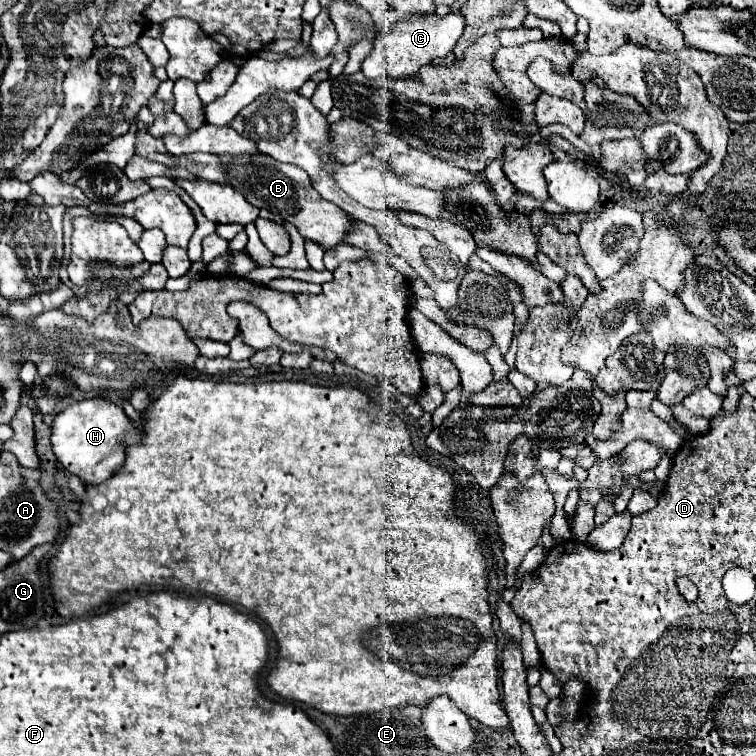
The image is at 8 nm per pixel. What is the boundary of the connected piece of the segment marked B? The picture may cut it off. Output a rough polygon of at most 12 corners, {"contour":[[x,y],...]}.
{"contour":[[217,155],[231,187],[323,249],[351,217],[309,175],[259,155]]}

